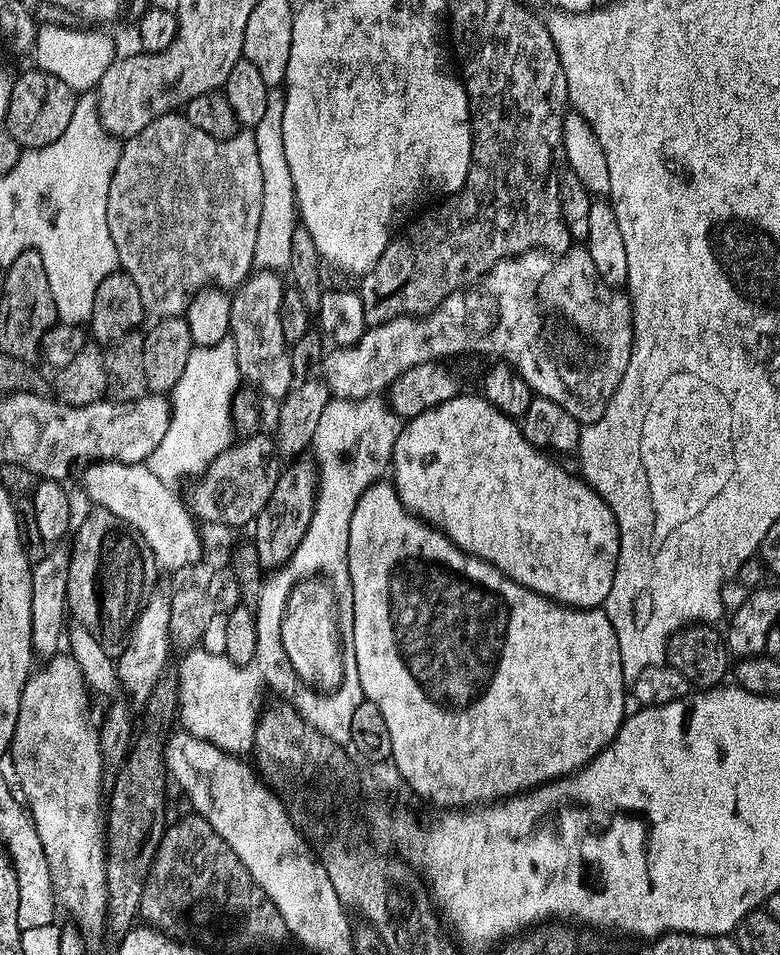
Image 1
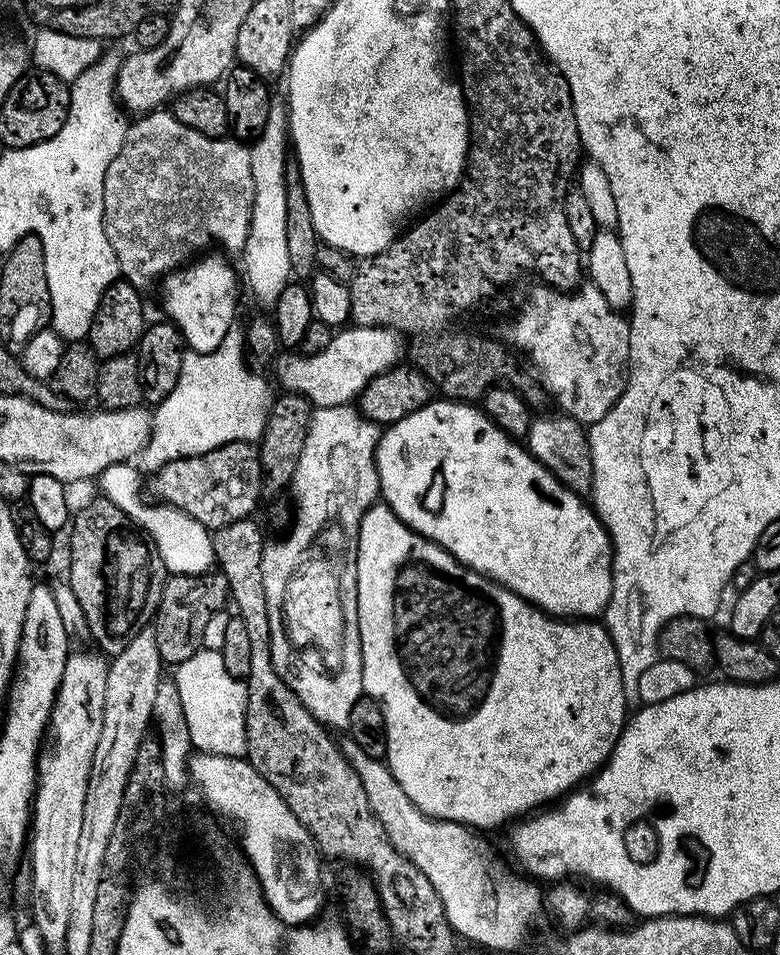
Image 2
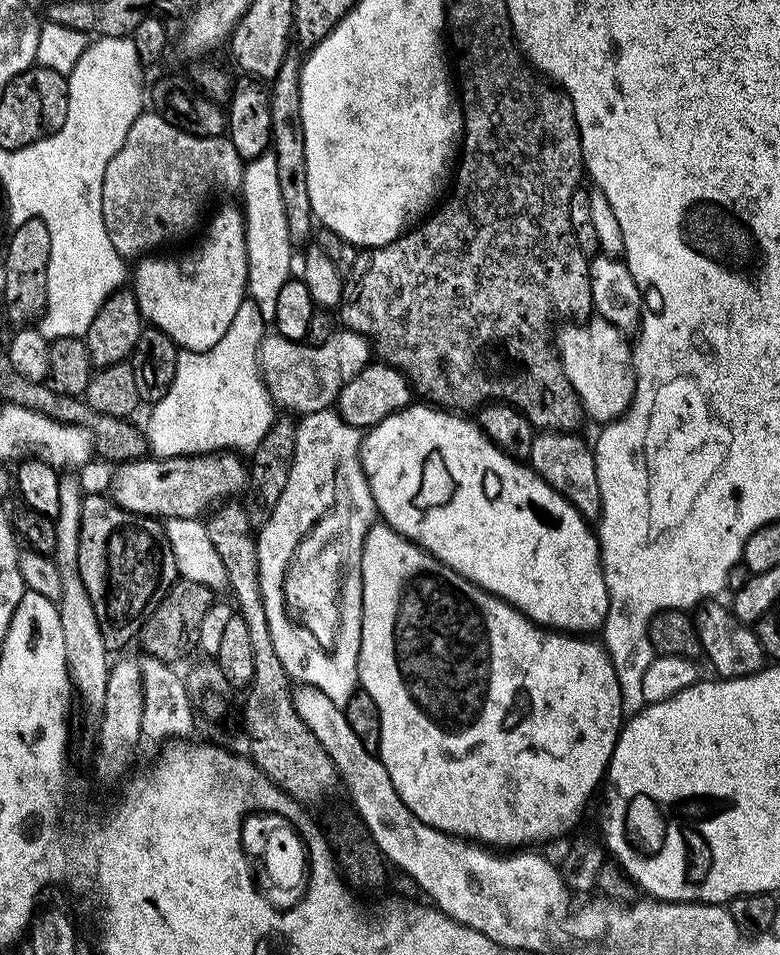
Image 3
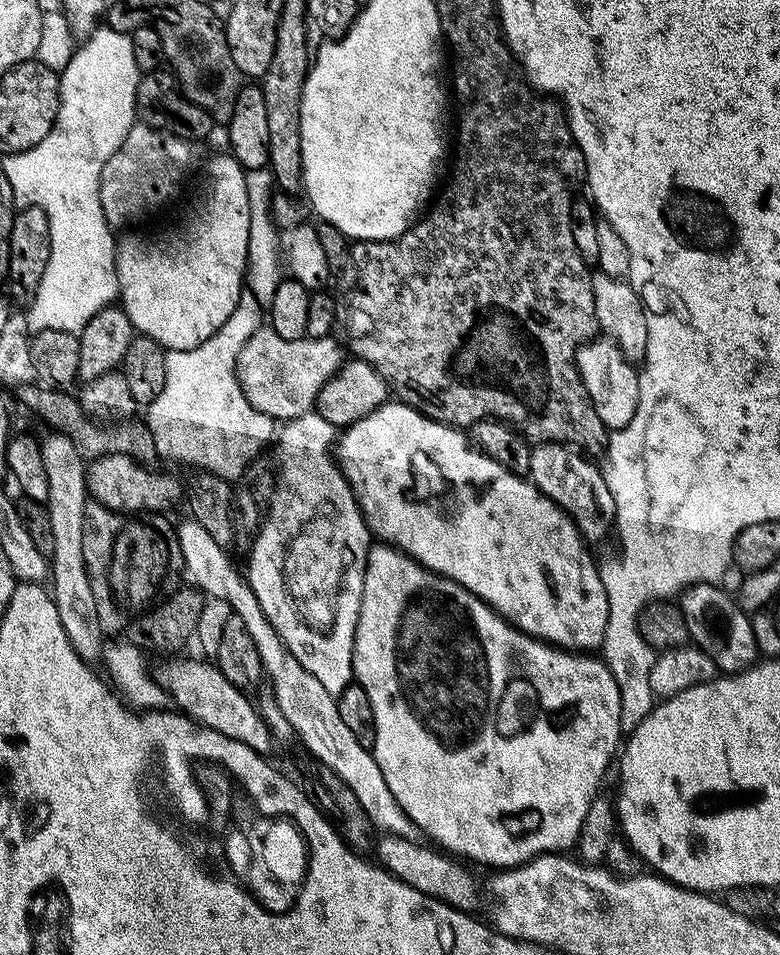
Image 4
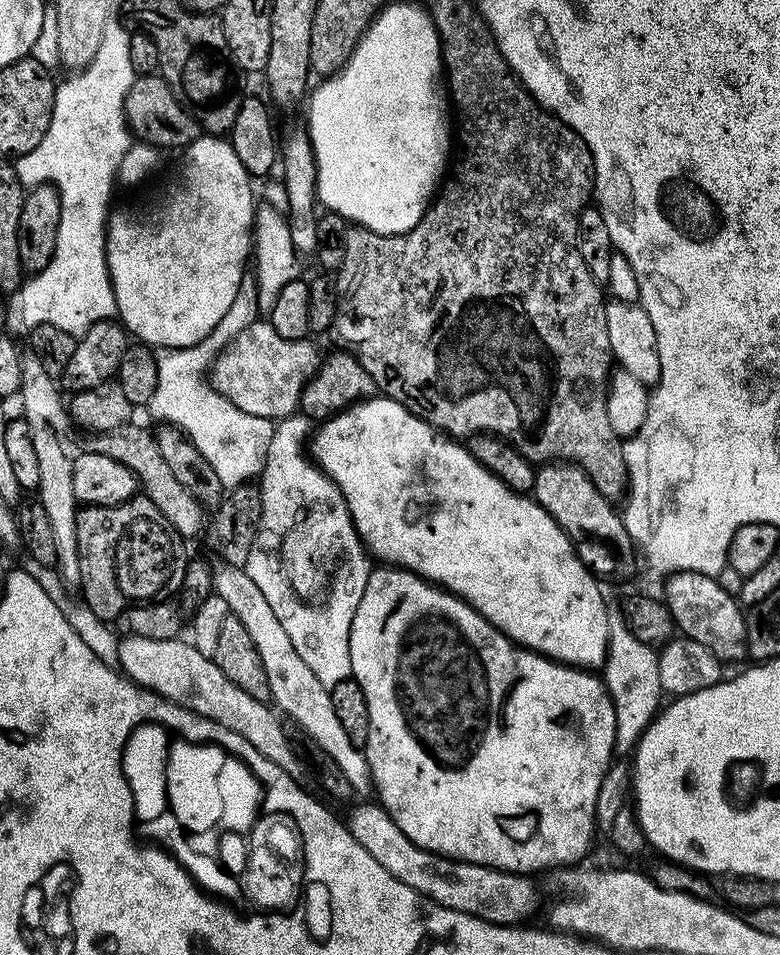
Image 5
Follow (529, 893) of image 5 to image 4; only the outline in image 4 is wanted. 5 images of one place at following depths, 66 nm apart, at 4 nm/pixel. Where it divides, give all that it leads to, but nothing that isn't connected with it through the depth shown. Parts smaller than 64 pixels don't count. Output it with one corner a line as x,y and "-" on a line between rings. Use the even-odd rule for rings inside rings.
384,834
375,841
374,852
380,855
379,863
402,883
414,886
414,890
418,890
424,896
433,896
434,899
442,901
443,904
449,904
452,908
458,908
469,914
475,913
480,892
482,896
482,888
481,885
480,888
476,885
475,878
463,868
465,865
443,854
435,847
422,848
419,844
416,840

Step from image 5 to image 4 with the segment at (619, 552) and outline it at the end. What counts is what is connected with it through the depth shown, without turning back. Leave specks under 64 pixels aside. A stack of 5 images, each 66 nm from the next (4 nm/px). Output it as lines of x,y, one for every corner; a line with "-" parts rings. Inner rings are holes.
544,443
535,445
531,449
530,466
528,476
537,489
544,496
558,505
567,515
574,521
576,528
580,532
580,536
585,541
600,540
609,536
613,524
616,520
616,511
614,510
614,498
610,494
609,487
606,486
603,469
596,463
592,462
587,455
584,455
579,449
573,448
571,445
558,443

